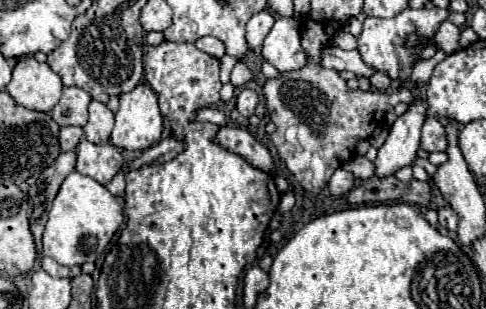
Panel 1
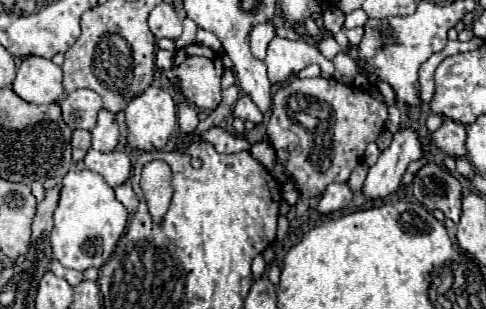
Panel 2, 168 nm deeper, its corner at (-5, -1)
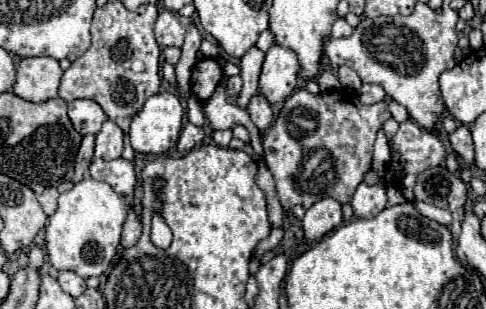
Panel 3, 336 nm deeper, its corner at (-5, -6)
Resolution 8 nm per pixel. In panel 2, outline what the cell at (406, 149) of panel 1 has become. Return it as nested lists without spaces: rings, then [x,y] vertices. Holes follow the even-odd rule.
[[[404,127],[404,129],[396,131],[390,147],[384,149],[384,151],[380,153],[376,165],[370,167],[368,177],[366,177],[366,181],[364,181],[364,187],[362,187],[364,195],[370,197],[370,199],[382,199],[382,197],[394,193],[394,191],[400,187],[400,183],[402,183],[402,175],[406,173],[408,163],[418,161],[420,157],[422,157],[422,143],[420,143],[418,133],[416,133],[412,127]]]

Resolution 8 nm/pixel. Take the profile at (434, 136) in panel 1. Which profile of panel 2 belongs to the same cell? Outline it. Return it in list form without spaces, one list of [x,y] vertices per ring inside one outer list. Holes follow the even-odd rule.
[[[444,119],[442,127],[432,133],[432,141],[450,157],[466,157],[466,127],[462,123]]]

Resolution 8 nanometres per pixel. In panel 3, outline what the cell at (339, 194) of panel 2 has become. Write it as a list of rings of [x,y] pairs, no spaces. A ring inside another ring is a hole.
[[[322,198],[302,218],[304,242],[320,240],[324,234],[332,232],[342,224],[342,206],[334,198]]]

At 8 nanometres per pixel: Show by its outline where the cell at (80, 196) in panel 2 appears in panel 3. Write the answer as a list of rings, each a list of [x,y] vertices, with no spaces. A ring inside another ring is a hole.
[[[86,176],[82,182],[74,184],[72,190],[60,194],[58,210],[54,216],[50,216],[46,224],[44,246],[50,264],[60,272],[72,270],[82,278],[104,274],[118,252],[120,232],[126,222],[126,216],[126,202],[112,190],[112,186]]]

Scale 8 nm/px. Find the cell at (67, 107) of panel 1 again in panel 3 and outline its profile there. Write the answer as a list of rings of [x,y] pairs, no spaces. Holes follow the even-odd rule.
[[[74,100],[68,104],[68,116],[80,134],[98,134],[106,114],[94,100]]]

